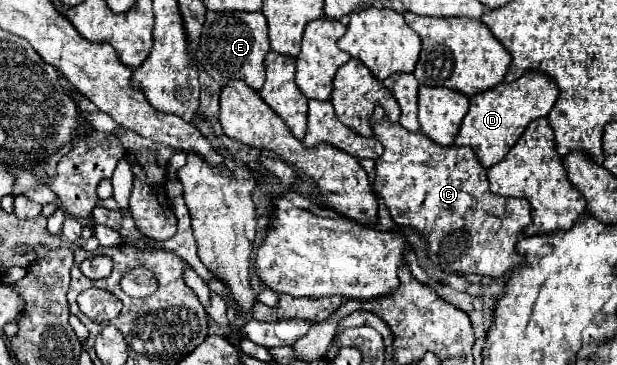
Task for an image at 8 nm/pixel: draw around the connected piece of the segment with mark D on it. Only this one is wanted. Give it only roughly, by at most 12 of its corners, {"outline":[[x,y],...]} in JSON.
{"outline":[[524,73],[470,97],[454,145],[490,169],[530,121],[546,117],[556,83]]}

